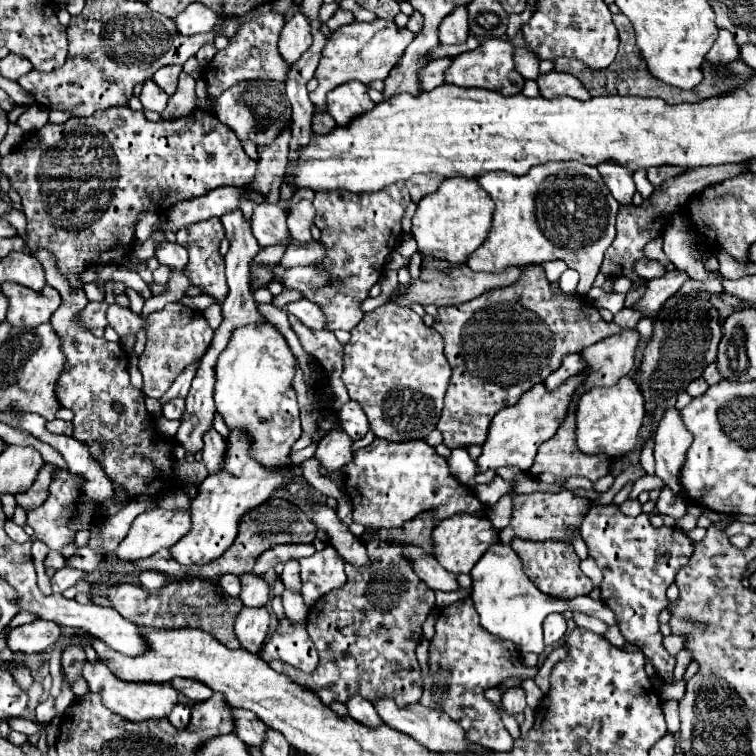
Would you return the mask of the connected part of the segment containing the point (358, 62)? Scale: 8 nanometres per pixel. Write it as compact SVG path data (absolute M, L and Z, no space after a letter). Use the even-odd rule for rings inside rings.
M373 20L373 22L353 22L337 32L333 32L331 38L327 38L319 68L317 68L317 80L319 88L309 93L309 98L314 106L314 113L327 112L327 92L349 82L359 80L363 84L369 84L373 80L385 80L389 76L391 68L395 68L409 46L409 42L415 38L413 32L407 28L399 28L393 20Z

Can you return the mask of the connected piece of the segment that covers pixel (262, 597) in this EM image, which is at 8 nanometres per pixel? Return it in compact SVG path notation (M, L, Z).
M243 574L241 578L241 602L247 608L263 608L269 602L269 586L263 578L253 574Z

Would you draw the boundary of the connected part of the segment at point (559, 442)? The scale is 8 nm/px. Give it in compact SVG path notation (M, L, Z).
M569 412L569 416L559 426L557 434L539 446L539 452L535 456L535 462L529 470L529 474L533 478L549 480L549 482L555 482L555 478L571 478L571 476L583 476L583 478L589 478L591 482L595 482L601 476L609 474L609 466L611 466L609 456L587 456L577 450L577 446L575 446L575 412Z

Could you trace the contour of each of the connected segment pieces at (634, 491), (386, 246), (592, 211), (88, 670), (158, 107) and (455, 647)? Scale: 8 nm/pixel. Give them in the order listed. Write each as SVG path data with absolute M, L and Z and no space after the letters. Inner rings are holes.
M645 476L645 478L641 478L641 480L637 480L637 482L633 484L629 498L635 500L641 490L653 490L653 488L663 488L663 486L665 486L665 484L663 484L657 476Z
M389 184L383 192L363 192L363 196L351 192L315 194L315 226L321 230L321 244L327 252L317 268L331 272L331 278L323 288L307 290L303 298L315 300L315 304L323 308L327 330L351 330L363 318L361 302L385 272L385 260L401 234L401 218L409 202L411 198L405 184ZM335 280L339 280L341 286L333 286Z
M551 162L551 164L543 164L543 166L537 166L537 168L531 168L525 176L511 176L511 174L507 174L507 172L487 172L487 176L479 176L477 182L479 182L479 186L493 198L495 210L493 210L493 224L491 224L489 236L487 236L485 242L469 256L467 266L469 266L471 270L475 270L475 272L503 272L507 266L527 266L527 264L543 264L543 262L549 262L549 260L563 260L569 268L573 268L573 270L577 270L577 272L581 274L579 294L585 296L585 294L591 290L591 284L593 284L595 276L599 274L599 268L601 268L603 254L605 254L607 246L611 246L611 242L613 242L613 238L615 238L615 216L617 216L617 210L619 210L617 200L611 196L611 192L607 192L607 186L603 184L597 168L587 166L587 164L581 164L581 162Z
M87 660L87 664L83 664L83 678L87 680L91 692L101 694L103 704L109 710L113 710L115 714L121 714L123 718L127 718L131 722L141 722L141 720L149 720L149 718L165 718L165 716L169 716L169 712L177 704L177 696L179 696L179 692L171 684L135 684L135 682L119 680L107 668L107 664L103 664L103 660L95 660L95 662Z
M147 80L143 84L143 90L141 90L141 104L143 108L147 110L153 110L153 112L163 112L165 106L167 106L167 94L153 82L153 80Z
M469 598L447 606L435 624L435 636L429 646L429 674L421 680L423 696L421 704L429 708L441 708L451 720L455 720L467 732L471 744L507 752L513 748L513 738L505 730L499 714L499 706L485 698L487 688L495 688L507 678L533 678L537 668L521 664L521 654L511 642L501 642L491 636L479 624L479 614Z

